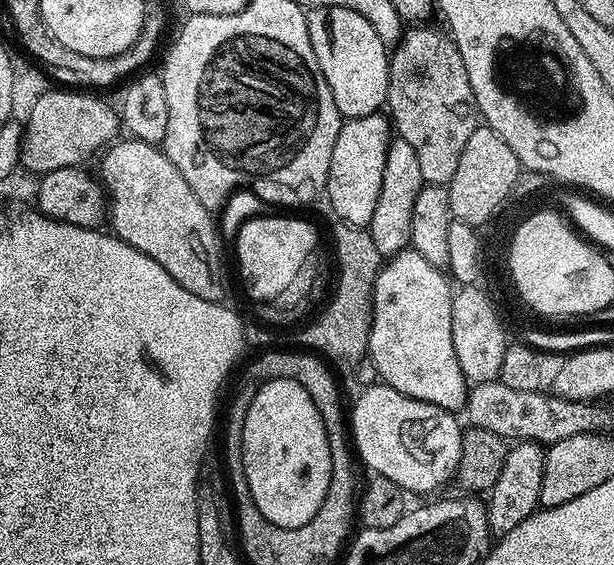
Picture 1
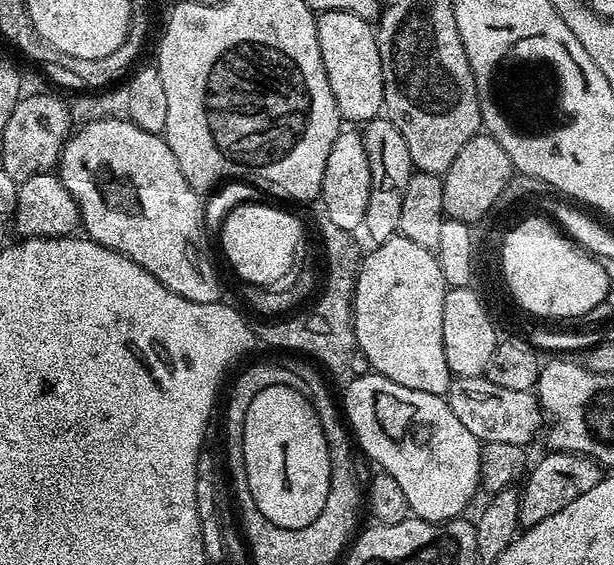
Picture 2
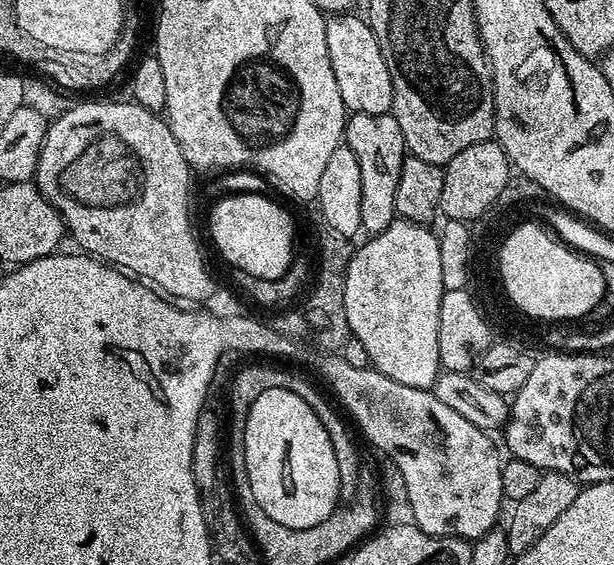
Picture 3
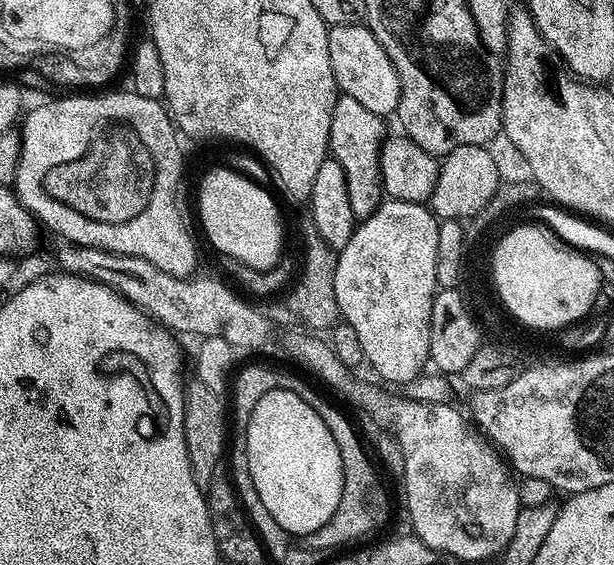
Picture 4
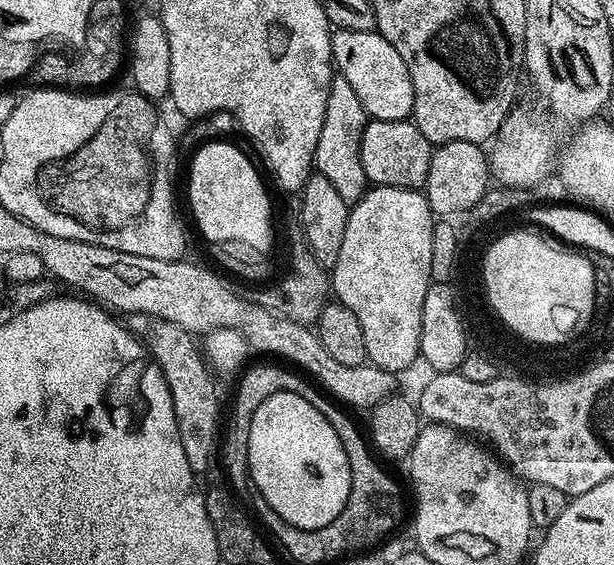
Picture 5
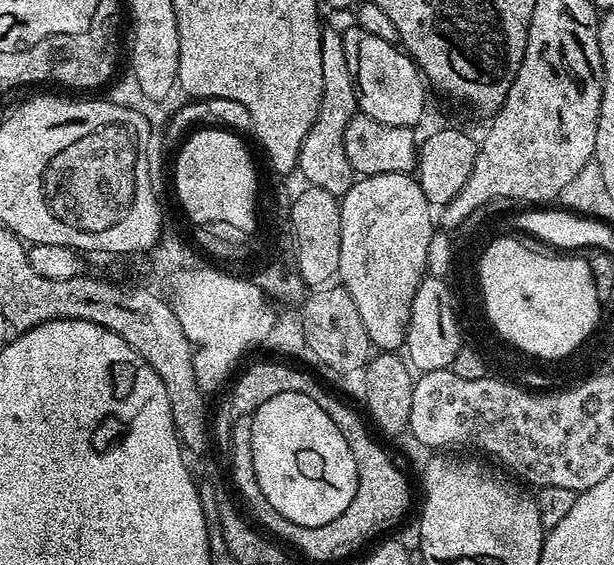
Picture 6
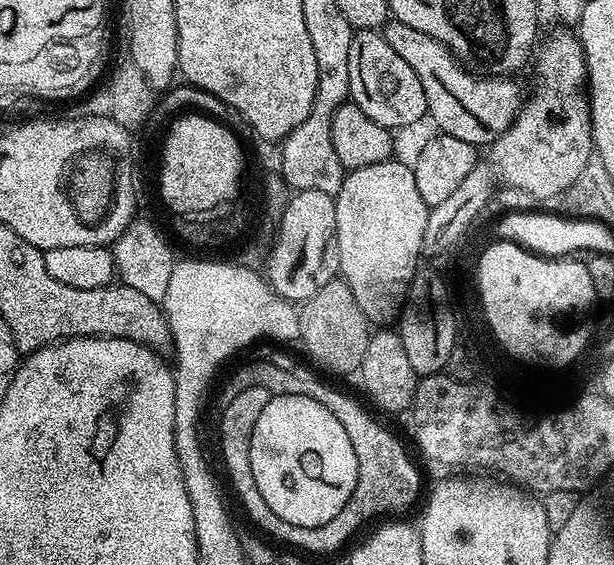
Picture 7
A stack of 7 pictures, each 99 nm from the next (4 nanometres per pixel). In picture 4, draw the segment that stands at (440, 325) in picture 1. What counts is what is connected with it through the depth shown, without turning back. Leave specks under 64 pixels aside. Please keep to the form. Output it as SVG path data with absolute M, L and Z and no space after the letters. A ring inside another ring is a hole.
M385 199L370 218L357 223L350 242L339 249L336 257L334 294L338 298L343 323L353 327L358 334L367 366L393 386L405 384L410 382L410 378L421 375L429 363L430 310L438 291L435 270L438 266L440 223L432 215L431 207Z

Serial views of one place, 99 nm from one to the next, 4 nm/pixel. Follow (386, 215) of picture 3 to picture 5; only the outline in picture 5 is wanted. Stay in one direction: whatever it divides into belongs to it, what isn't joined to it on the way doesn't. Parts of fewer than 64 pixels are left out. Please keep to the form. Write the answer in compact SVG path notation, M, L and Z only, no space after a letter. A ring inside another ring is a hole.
M333 75L330 98L326 98L326 118L322 118L322 134L318 138L314 168L319 175L325 176L333 184L334 190L338 190L338 195L350 206L361 200L369 187L360 157L362 130L369 119L362 102L358 102L358 93L350 87L350 82L346 82L344 76Z

